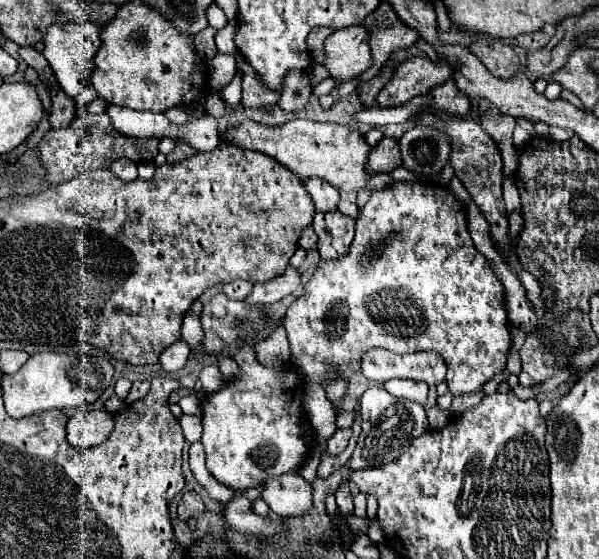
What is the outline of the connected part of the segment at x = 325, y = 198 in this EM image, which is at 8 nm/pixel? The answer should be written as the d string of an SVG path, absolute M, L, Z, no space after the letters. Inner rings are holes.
M317 177L305 179L303 181L307 193L311 195L315 209L317 211L329 211L329 209L337 209L337 201L339 201L339 191L333 189L327 181L321 181Z

